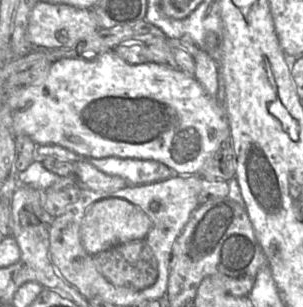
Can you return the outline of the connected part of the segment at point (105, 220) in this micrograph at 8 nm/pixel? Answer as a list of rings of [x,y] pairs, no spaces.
[[[106,198],[87,208],[80,226],[79,238],[84,250],[94,256],[117,244],[144,239],[151,227],[151,220],[139,207],[124,199]]]

